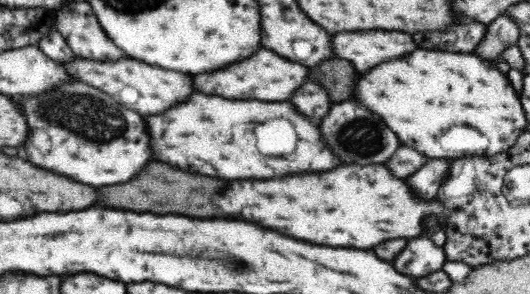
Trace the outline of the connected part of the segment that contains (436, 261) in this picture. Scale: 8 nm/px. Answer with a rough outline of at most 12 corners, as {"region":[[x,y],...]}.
{"region":[[430,238],[408,240],[394,260],[404,276],[426,278],[444,270],[444,248]]}

